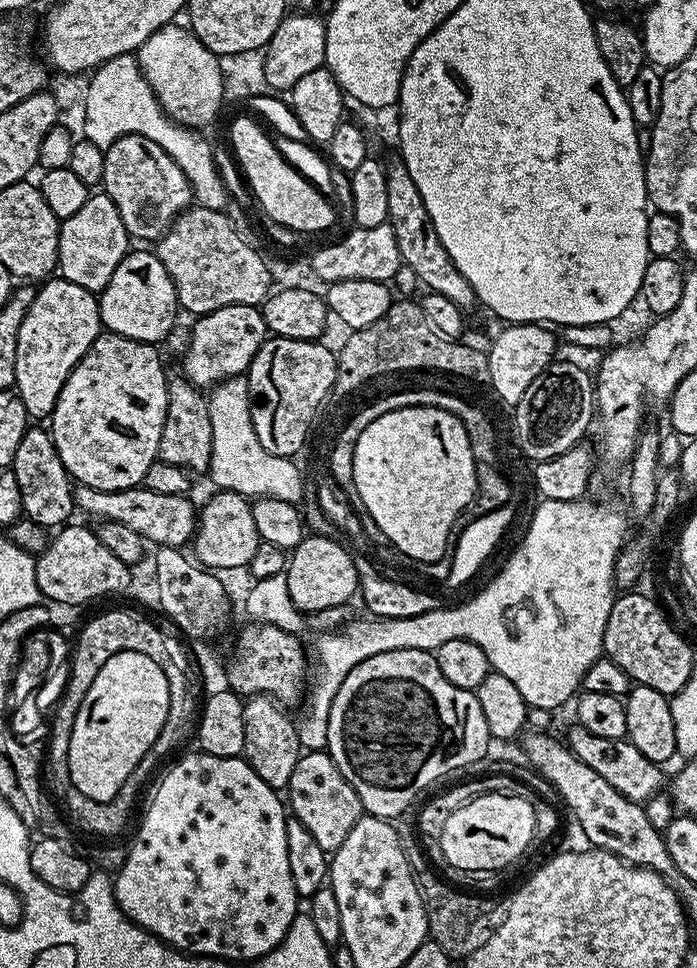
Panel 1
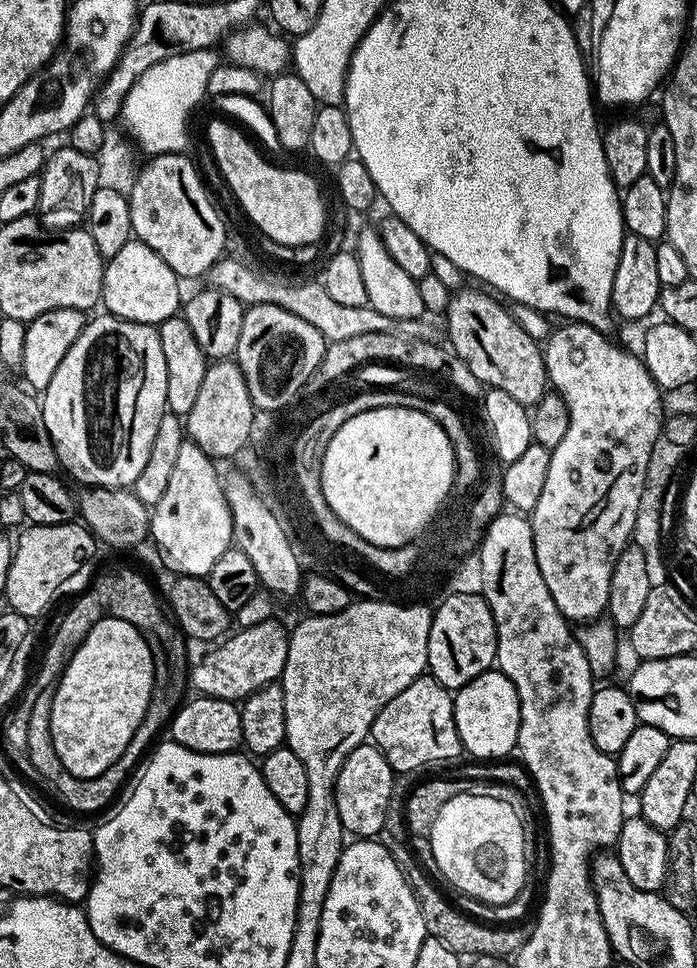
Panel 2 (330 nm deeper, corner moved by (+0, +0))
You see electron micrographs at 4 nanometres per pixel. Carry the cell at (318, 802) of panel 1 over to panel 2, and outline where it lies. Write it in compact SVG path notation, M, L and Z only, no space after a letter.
M371 742L359 744L342 762L334 786L334 802L338 806L338 818L342 818L345 833L356 838L376 838L385 831L388 820L388 803L392 800L394 773L390 762Z

